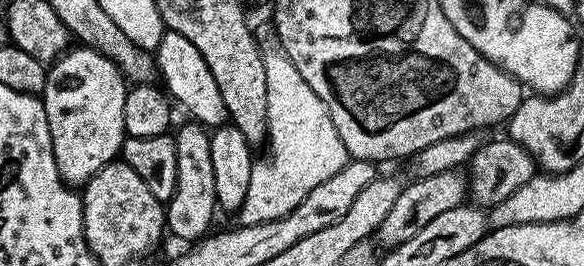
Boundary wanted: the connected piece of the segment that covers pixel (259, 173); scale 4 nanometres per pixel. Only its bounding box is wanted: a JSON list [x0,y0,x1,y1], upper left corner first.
[237,40,349,225]

